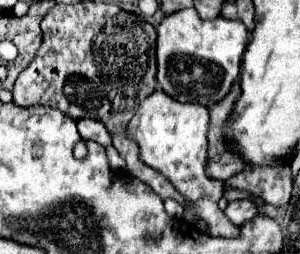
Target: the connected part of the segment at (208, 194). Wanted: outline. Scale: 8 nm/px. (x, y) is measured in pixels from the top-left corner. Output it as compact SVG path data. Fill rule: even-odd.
M156 89L150 97L140 103L140 109L128 123L128 137L138 143L138 159L160 171L192 205L194 209L184 211L184 219L194 223L194 217L206 223L206 235L210 237L238 237L238 227L228 221L228 217L218 209L218 199L222 197L222 181L206 177L206 133L208 133L208 109L192 103L178 103L164 91ZM164 109L164 111L156 111ZM188 123L188 125L178 125Z

